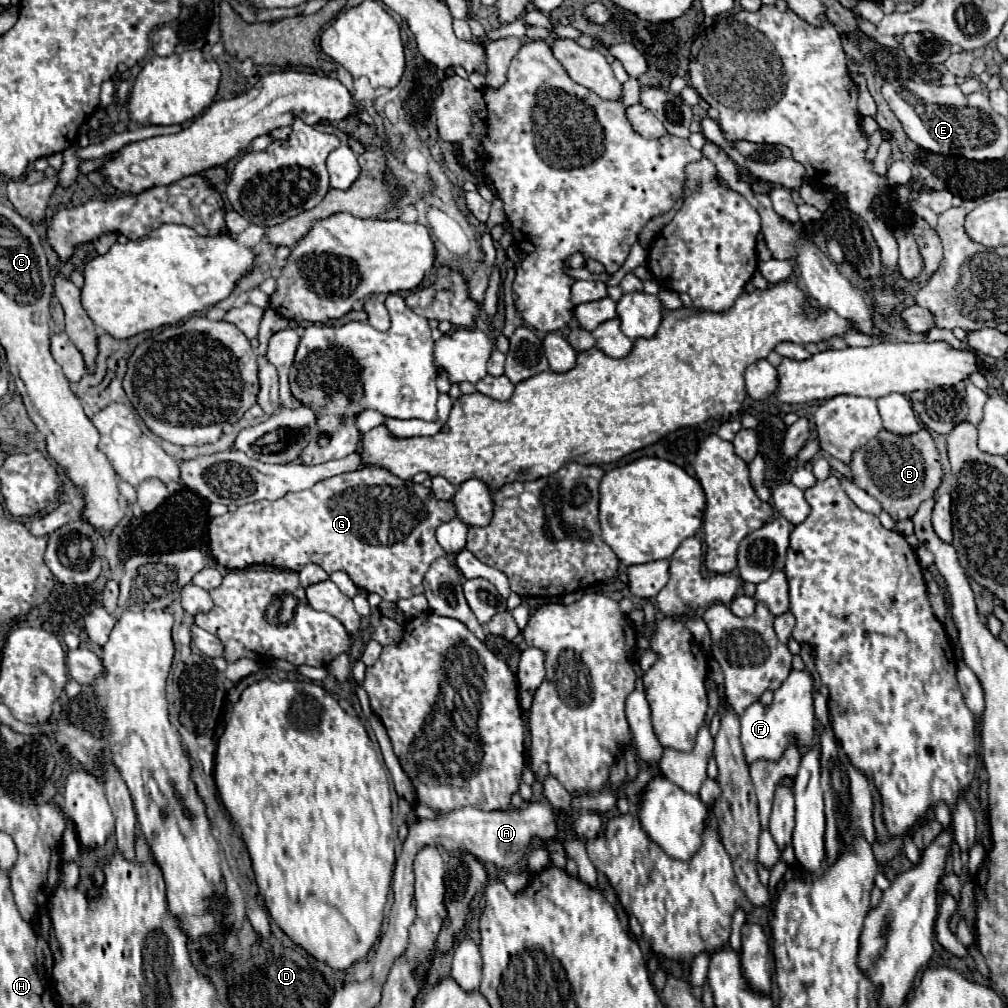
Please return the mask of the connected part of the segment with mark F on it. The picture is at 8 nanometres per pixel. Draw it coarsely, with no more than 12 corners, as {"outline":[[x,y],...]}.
{"outline":[[792,670],[770,706],[740,716],[748,764],[812,744],[812,674]]}

